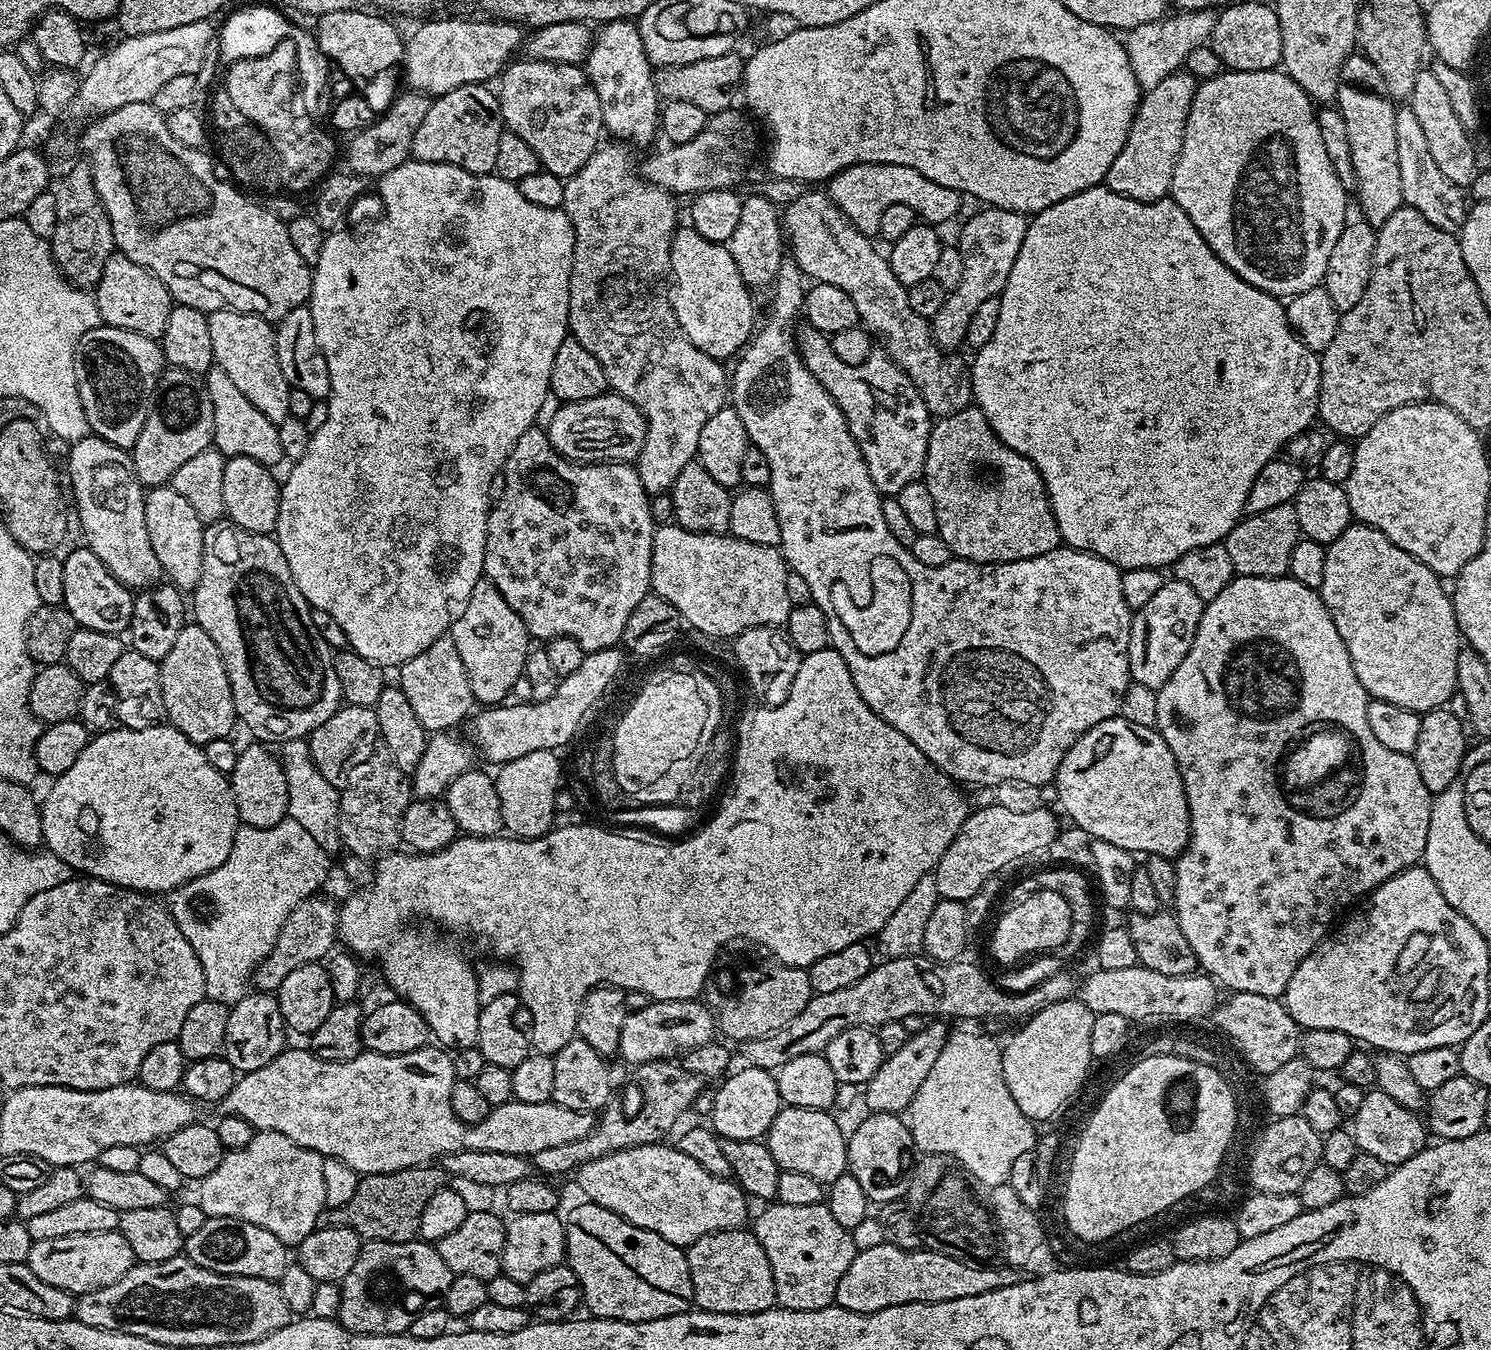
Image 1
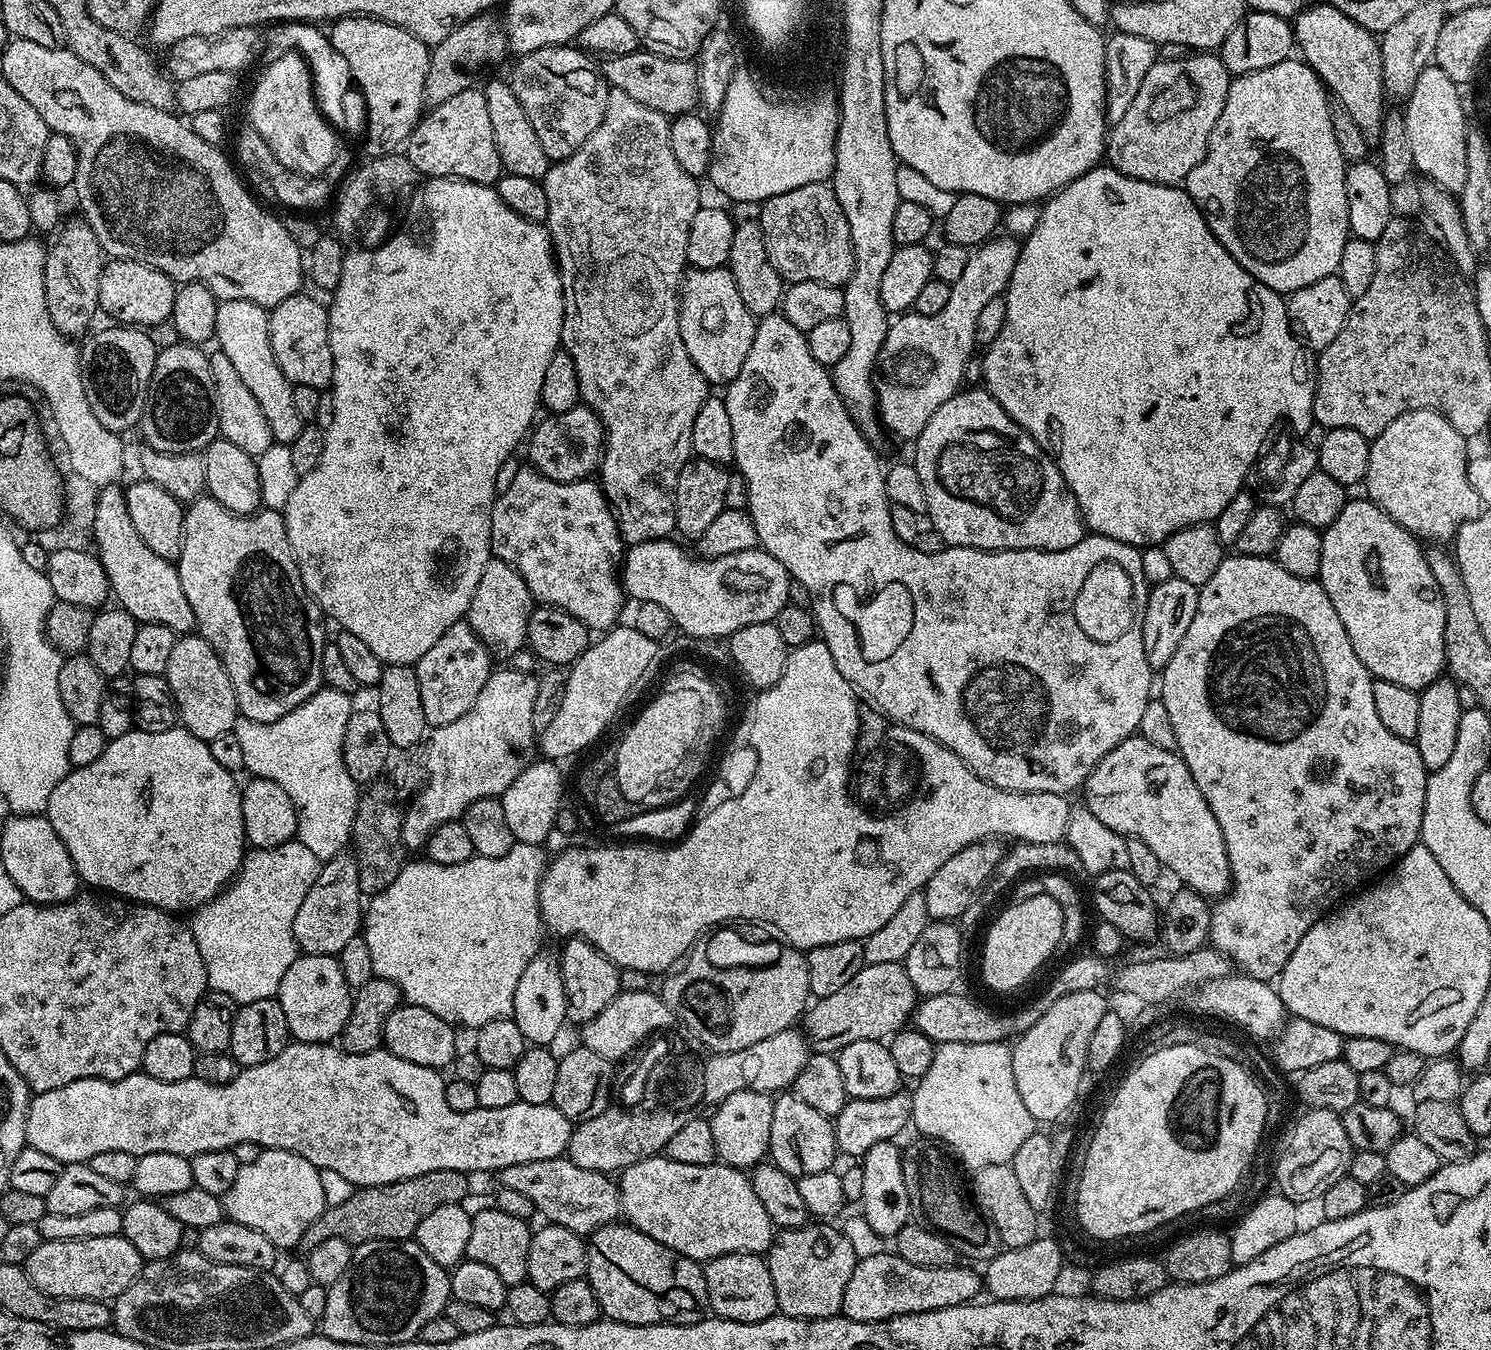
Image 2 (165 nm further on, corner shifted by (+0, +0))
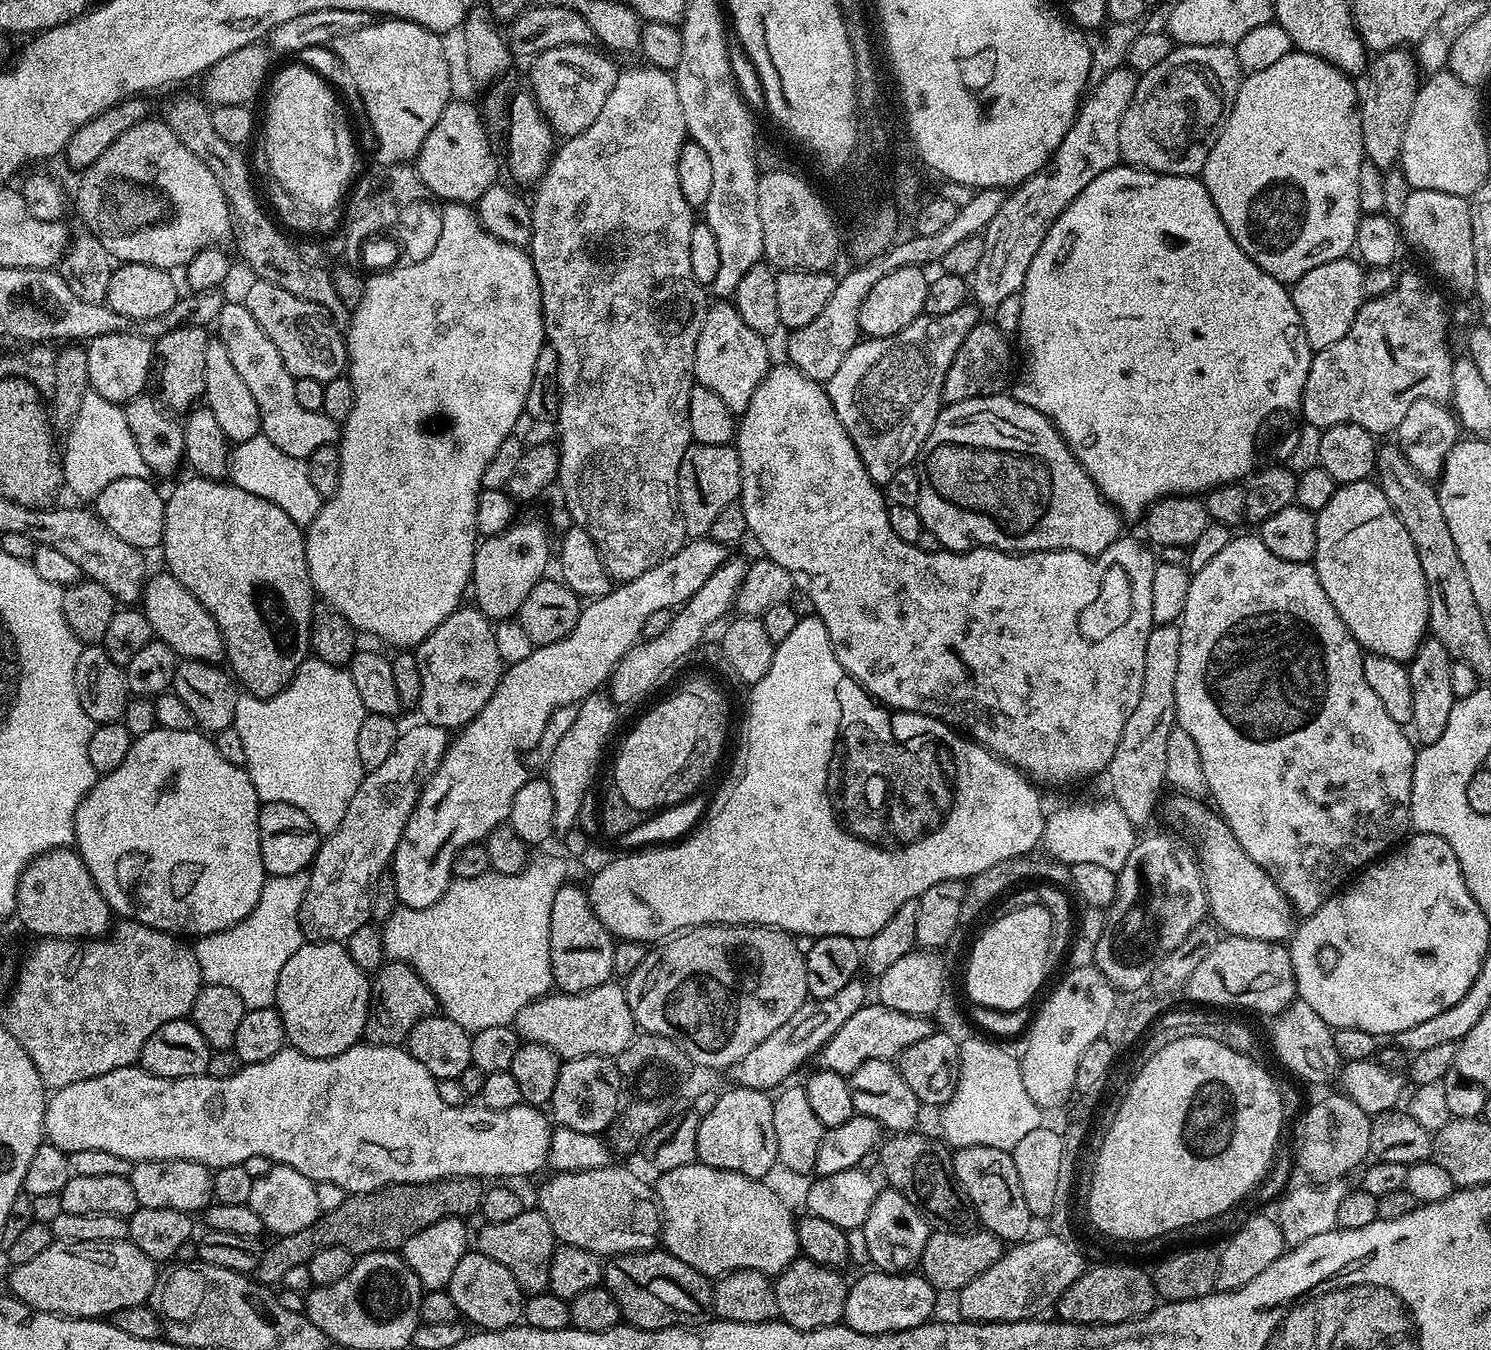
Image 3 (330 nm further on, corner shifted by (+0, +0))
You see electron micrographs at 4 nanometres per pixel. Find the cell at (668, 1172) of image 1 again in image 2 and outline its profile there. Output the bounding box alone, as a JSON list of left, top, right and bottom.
[618,1154,774,1262]

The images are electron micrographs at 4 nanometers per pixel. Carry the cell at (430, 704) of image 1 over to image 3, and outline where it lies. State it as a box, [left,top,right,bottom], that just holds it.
[418,606,502,730]

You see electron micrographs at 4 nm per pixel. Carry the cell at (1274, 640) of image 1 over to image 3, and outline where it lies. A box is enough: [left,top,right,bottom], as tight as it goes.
[1174,534,1417,917]

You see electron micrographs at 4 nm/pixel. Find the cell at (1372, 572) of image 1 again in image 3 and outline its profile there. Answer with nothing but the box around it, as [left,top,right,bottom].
[1314,479,1429,662]

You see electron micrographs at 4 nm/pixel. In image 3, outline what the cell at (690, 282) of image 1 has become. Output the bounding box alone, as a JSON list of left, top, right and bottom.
[691,303,770,414]

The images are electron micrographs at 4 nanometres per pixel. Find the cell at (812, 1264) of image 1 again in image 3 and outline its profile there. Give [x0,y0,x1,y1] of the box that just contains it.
[775,1258,849,1332]

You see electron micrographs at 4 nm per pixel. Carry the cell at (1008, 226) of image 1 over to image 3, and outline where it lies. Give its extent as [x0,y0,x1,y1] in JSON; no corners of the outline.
[826,302,981,484]

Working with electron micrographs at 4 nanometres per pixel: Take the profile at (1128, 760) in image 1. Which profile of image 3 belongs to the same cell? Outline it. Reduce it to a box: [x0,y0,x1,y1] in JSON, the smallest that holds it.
[1168,794,1294,941]

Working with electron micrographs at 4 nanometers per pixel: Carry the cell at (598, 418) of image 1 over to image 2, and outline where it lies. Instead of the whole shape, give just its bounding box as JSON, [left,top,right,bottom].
[527,406,606,482]

